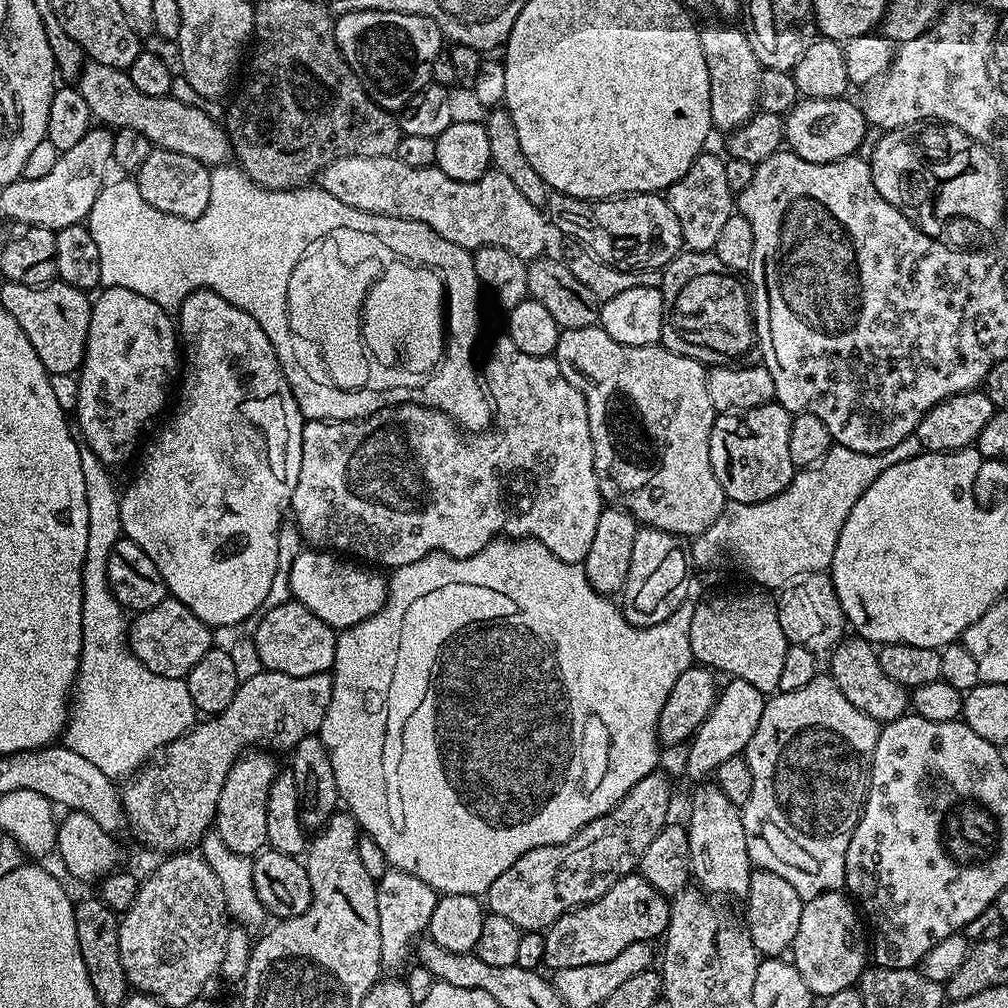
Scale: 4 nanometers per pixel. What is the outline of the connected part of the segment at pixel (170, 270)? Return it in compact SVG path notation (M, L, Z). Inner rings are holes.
M216 166L211 169L212 177L210 178L210 202L206 206L203 214L196 219L182 219L176 215L166 214L164 211L156 210L149 206L141 196L141 192L137 190L137 184L133 179L120 178L124 180L116 180L112 183L105 183L100 189L98 198L95 199L94 206L88 215L86 226L91 230L91 237L97 243L99 262L101 263L102 274L100 282L103 287L122 288L134 290L135 293L143 297L148 297L152 302L157 302L158 306L162 306L169 312L179 309L180 304L191 293L198 291L210 291L218 294L222 298L226 298L226 302L230 302L234 306L238 306L238 310L246 310L246 314L250 314L250 318L254 318L254 322L258 322L258 326L262 326L262 331L266 334L266 338L270 338L270 342L274 346L274 354L278 354L278 362L282 366L282 374L286 378L286 382L292 387L294 394L294 402L298 402L298 410L303 414L305 420L364 420L367 416L373 416L375 412L379 412L382 407L381 393L366 388L358 388L354 392L347 392L341 388L335 388L329 384L318 382L314 378L310 378L310 374L306 374L306 370L298 362L298 354L296 353L296 341L292 338L290 330L290 318L286 310L286 294L290 286L290 274L294 270L294 266L298 266L298 262L304 257L304 253L317 244L319 240L326 234L330 234L339 228L346 230L362 230L366 234L370 234L374 238L378 238L381 243L390 246L390 250L396 255L401 256L410 264L419 264L426 268L431 268L440 273L441 280L444 281L444 290L446 293L446 343L444 346L444 359L436 366L436 371L427 377L425 383L421 384L418 389L418 400L421 404L426 404L430 408L440 408L443 412L447 412L461 429L468 434L479 434L489 427L492 423L492 402L486 391L485 385L482 383L481 375L478 373L478 360L476 356L476 343L480 340L480 327L484 324L484 312L480 309L480 296L482 297L482 285L478 274L474 274L474 262L472 261L472 252L469 249L458 246L454 242L446 242L446 238L442 238L442 234L438 234L430 230L430 226L426 226L422 222L414 222L406 218L394 218L393 216L383 216L382 214L370 214L366 210L354 210L354 206L346 206L346 202L342 202L338 198L334 198L334 194L326 194L326 190L322 190L319 186L301 186L299 188L287 188L286 190L270 190L262 188L259 184L255 184L250 177L241 172L236 166Z

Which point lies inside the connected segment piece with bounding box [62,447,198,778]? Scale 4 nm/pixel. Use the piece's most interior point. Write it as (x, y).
(120, 712)

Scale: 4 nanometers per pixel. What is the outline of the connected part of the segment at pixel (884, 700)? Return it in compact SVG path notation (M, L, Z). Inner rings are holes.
M855 634L849 635L832 649L830 658L832 658L830 669L832 680L838 686L838 690L846 694L846 699L852 705L858 706L858 710L862 710L862 714L877 722L887 722L897 720L899 716L909 711L909 689L903 688L901 684L894 682L894 678L889 678L882 671L879 651L868 640Z

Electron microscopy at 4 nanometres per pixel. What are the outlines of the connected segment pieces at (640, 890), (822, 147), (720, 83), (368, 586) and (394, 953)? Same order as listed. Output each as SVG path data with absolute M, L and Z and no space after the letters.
M633 874L614 882L602 898L592 904L583 904L571 912L562 914L544 932L546 954L544 964L549 969L569 968L570 966L590 966L598 962L610 962L610 958L622 954L626 946L643 940L652 942L663 937L668 928L669 897L663 896L646 878Z
M800 98L784 116L784 139L798 158L825 164L856 155L869 126L859 103L852 101L851 104L848 98Z
M716 22L720 24L703 25L700 28L700 41L702 42L702 55L706 58L706 70L710 74L710 114L712 115L713 129L722 130L727 134L744 125L757 111L760 99L760 77L762 69L758 58L754 54L754 46L750 46L748 33L743 27L731 28L731 23Z
M303 550L294 558L291 570L292 594L296 603L318 614L318 618L330 627L337 630L353 628L358 622L378 614L388 600L387 579L371 570L376 571L328 550Z
M389 867L382 879L376 881L376 897L378 898L378 930L382 938L380 966L385 973L396 974L399 973L396 972L399 968L404 970L409 967L414 945L421 933L427 929L430 914L434 914L438 894L429 884L422 882L422 878Z

